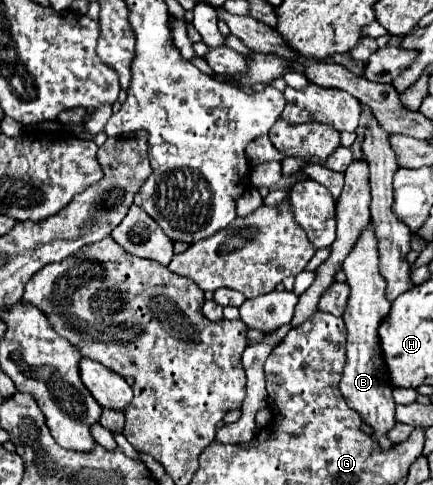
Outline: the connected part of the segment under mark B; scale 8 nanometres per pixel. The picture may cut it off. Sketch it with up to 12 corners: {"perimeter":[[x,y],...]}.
{"perimeter":[[373,224],[343,262],[347,362],[339,390],[383,452],[393,388],[377,328],[391,310]]}

